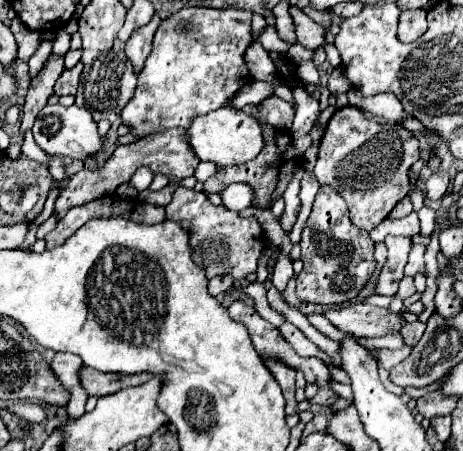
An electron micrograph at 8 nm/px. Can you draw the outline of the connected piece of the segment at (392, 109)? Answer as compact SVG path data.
M358 88L348 90L348 100L352 106L360 106L364 112L370 112L374 116L400 122L404 116L408 116L400 104L400 100L392 92L382 92L376 96L364 96Z

